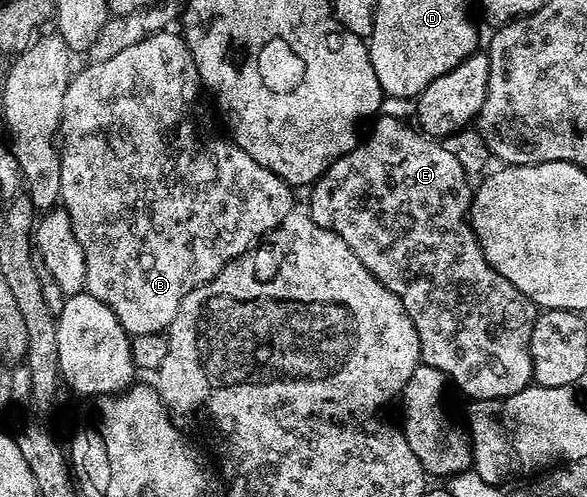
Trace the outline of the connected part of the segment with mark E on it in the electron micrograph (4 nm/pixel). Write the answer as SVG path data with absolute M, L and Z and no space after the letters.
M376 117L371 135L366 135L310 187L309 216L321 228L341 236L353 248L357 260L401 300L413 328L417 328L426 365L447 375L454 385L463 386L468 399L513 396L533 382L529 340L537 308L485 258L470 220L473 182L453 156L450 145L428 138L399 118L383 117Z

